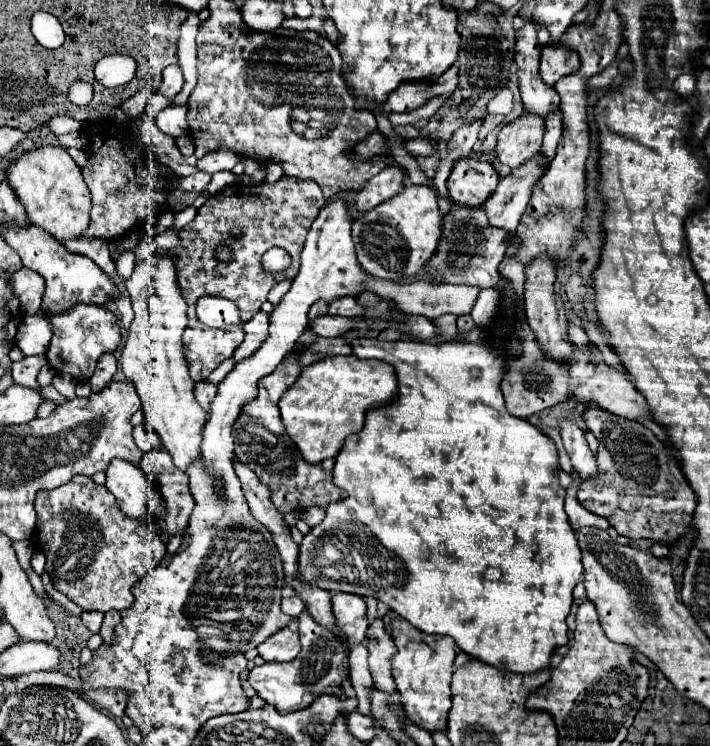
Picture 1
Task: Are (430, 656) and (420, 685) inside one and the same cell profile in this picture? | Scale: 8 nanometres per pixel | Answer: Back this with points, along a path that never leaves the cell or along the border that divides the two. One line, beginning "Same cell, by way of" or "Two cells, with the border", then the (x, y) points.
Same cell, by way of (421, 670)

